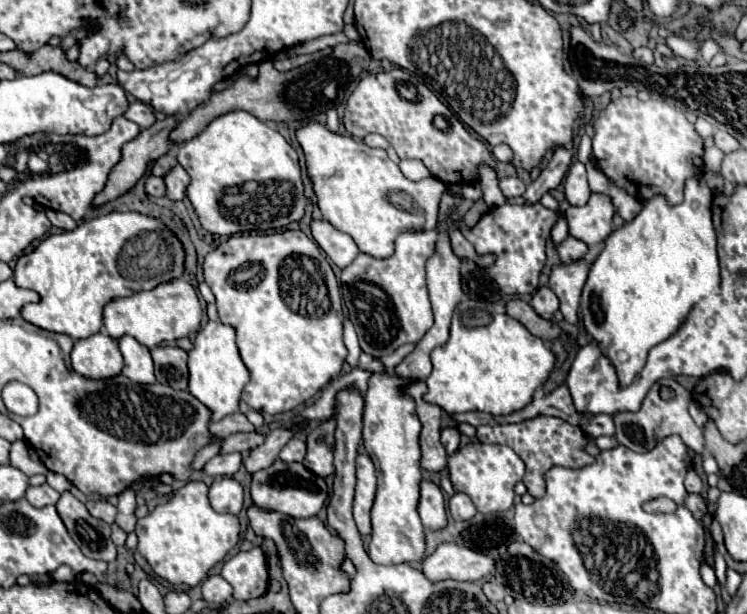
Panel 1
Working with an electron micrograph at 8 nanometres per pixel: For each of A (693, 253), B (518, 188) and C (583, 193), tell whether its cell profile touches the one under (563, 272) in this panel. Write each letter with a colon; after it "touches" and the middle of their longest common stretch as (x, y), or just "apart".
A: touches (581, 293)
B: apart
C: apart

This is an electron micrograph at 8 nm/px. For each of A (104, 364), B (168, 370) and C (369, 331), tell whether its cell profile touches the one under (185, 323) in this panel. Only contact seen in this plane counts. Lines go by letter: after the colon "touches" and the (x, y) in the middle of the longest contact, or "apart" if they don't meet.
A: touches (110, 334)
B: touches (161, 344)
C: apart

